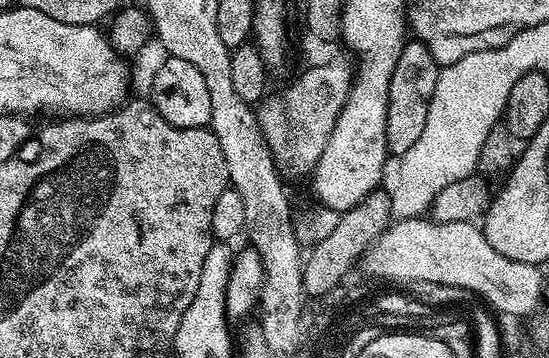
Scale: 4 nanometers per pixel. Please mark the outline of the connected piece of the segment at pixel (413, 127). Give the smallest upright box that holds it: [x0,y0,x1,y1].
[386,40,440,159]

